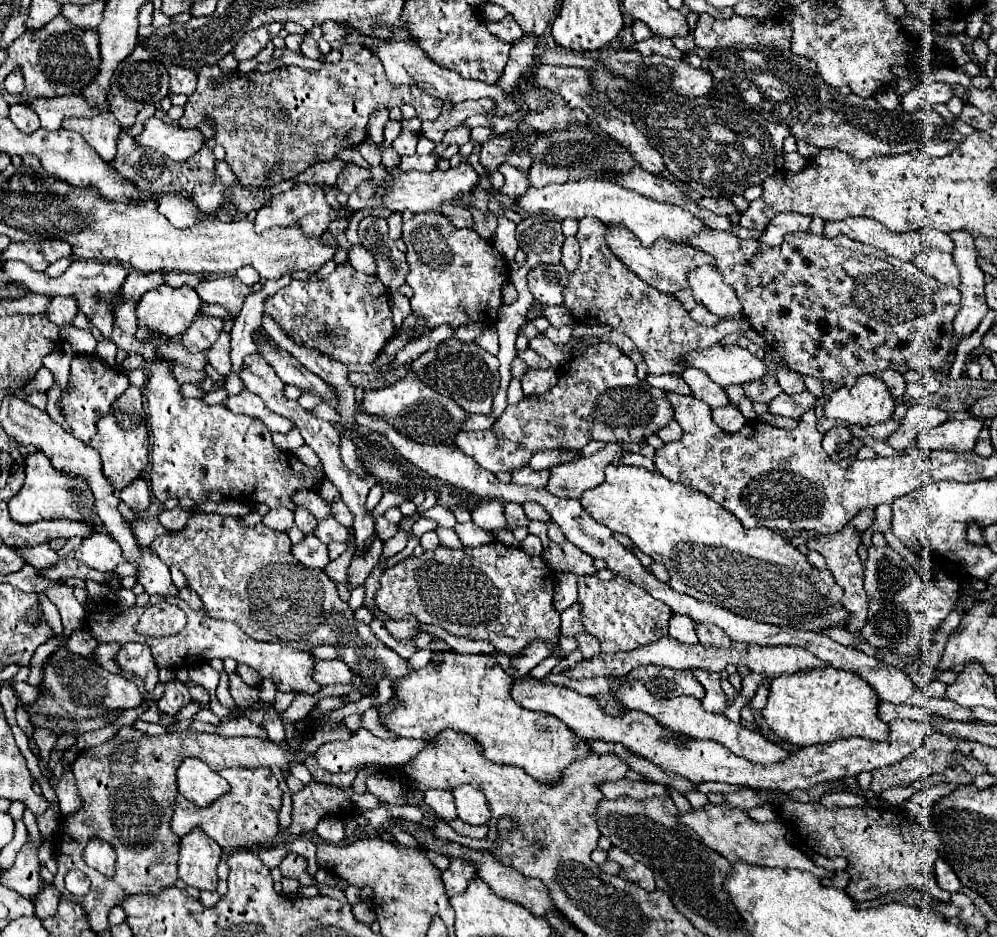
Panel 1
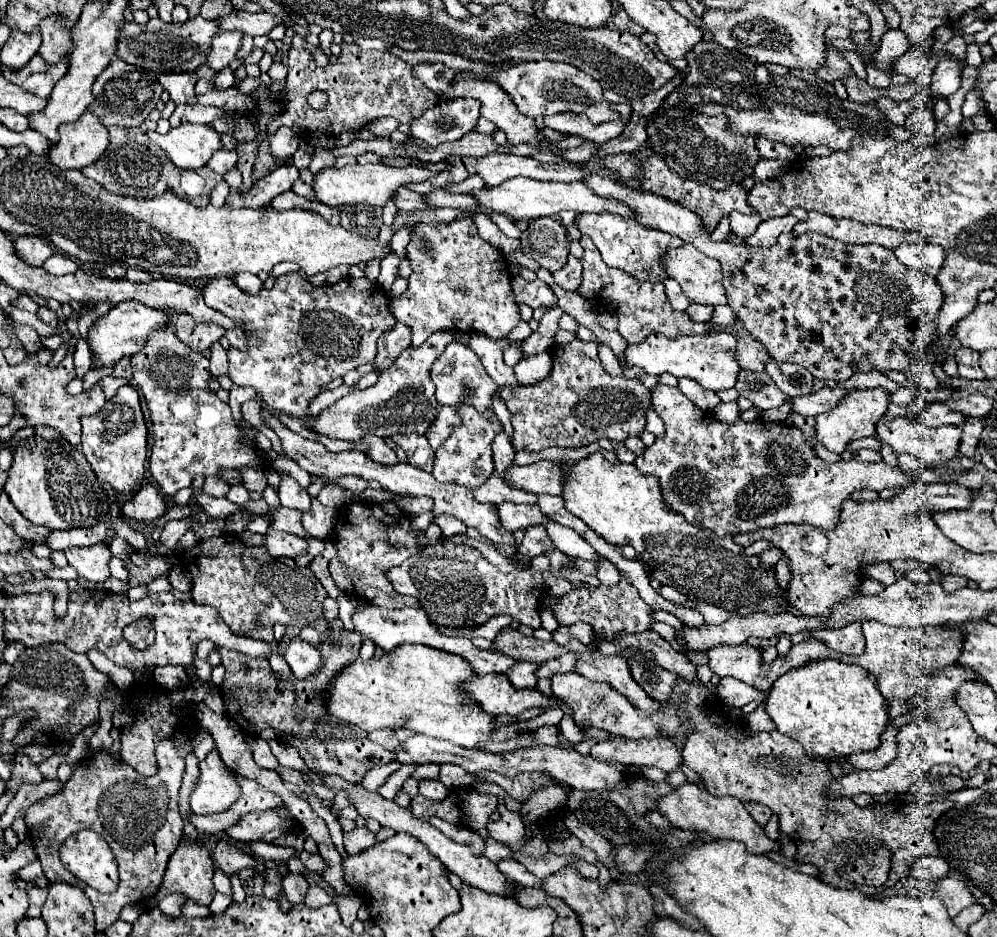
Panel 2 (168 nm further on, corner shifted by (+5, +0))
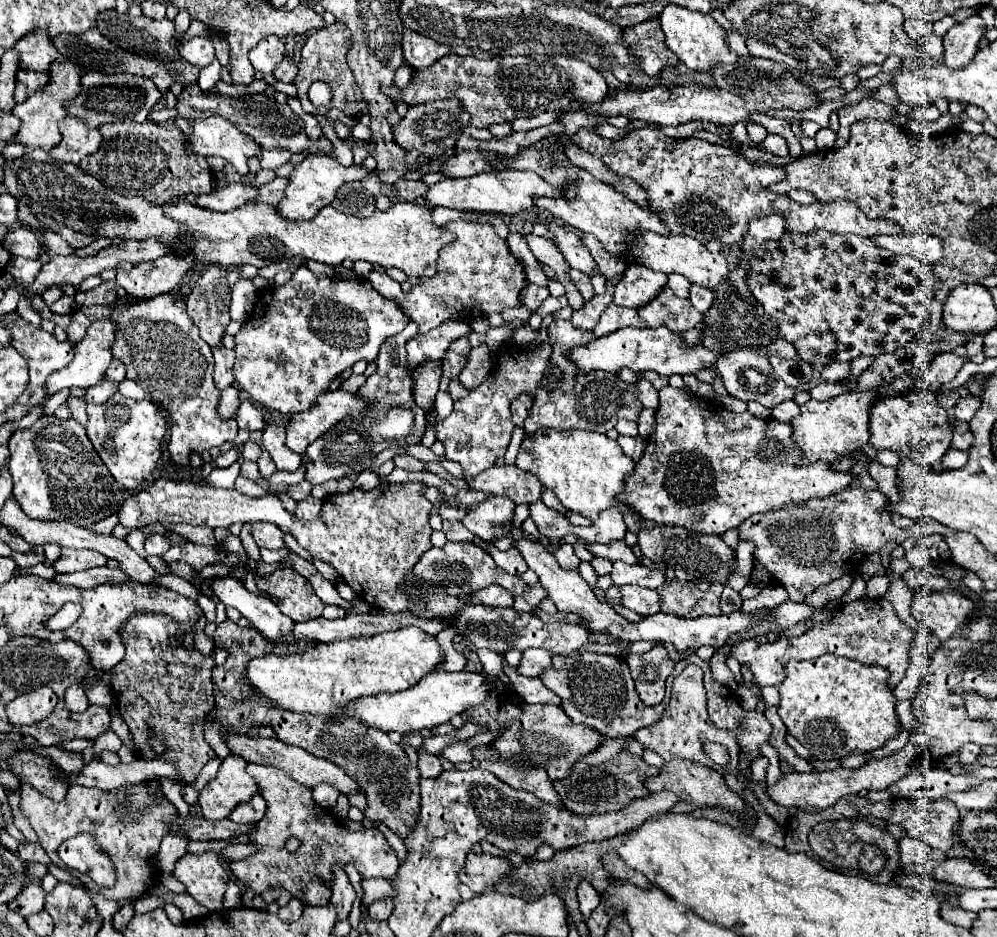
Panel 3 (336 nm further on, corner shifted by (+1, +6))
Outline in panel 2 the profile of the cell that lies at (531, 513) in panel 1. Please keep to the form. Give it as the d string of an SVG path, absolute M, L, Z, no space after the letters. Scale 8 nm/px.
M551 518L543 522L551 542L555 548L559 548L561 552L565 552L567 556L581 556L585 560L595 560L599 554L591 548L589 542L585 542L585 538L581 538L575 530L571 528L565 528L557 522L553 522Z

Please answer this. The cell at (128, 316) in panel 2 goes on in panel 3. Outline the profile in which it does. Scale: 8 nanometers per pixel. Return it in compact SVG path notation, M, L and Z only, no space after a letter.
M97 320L97 322L93 322L89 328L87 328L87 334L85 334L85 338L81 340L81 342L77 342L77 344L73 344L73 360L65 366L65 368L61 368L61 370L57 370L57 372L53 372L49 378L47 378L47 382L45 382L45 394L49 396L49 394L57 394L57 392L61 392L61 390L65 390L65 388L89 388L89 386L93 386L93 384L99 384L103 378L105 378L105 370L107 370L107 366L109 366L109 362L111 362L111 344L113 344L113 330L115 330L115 326L113 326L113 322L109 322L109 320Z

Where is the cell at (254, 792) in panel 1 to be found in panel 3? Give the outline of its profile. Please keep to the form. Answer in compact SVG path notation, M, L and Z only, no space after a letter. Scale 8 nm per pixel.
M257 794L257 798L251 798L251 802L237 806L229 814L229 820L237 822L237 824L257 824L265 816L265 810L267 810L267 804L261 798L261 794Z

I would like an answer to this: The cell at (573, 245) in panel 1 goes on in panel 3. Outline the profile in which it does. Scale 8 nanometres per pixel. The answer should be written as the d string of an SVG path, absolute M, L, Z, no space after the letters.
M571 270L571 280L577 286L577 290L581 292L581 296L585 298L585 302L595 296L593 294L593 286L591 286L591 278L587 274L581 274L579 270Z

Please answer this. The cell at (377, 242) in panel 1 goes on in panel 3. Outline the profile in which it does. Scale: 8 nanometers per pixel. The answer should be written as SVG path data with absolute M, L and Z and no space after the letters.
M347 182L345 186L341 186L331 206L335 210L341 210L343 214L357 214L357 216L369 216L377 210L373 194L367 192L359 182Z

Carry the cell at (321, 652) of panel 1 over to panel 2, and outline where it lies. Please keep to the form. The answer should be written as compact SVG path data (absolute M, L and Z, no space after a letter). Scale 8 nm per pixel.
M343 593L337 599L339 604L339 617L342 622L345 622L344 629L346 631L353 631L352 614L358 606L357 600L353 595Z

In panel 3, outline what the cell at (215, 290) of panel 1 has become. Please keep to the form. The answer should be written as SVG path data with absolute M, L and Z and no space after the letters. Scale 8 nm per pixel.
M299 266L299 268L293 272L291 280L289 280L285 286L267 290L267 292L263 294L263 300L259 302L259 306L257 306L257 310L253 312L251 320L241 328L241 332L235 334L235 342L237 342L235 354L237 354L237 358L235 358L235 366L233 366L233 376L235 376L235 380L239 382L239 386L249 394L249 398L251 398L253 402L261 404L263 408L267 408L267 410L271 410L271 412L279 412L279 414L305 412L305 410L309 410L309 406L313 406L313 402L315 402L315 398L317 398L319 394L327 392L329 382L331 382L337 374L341 374L343 370L351 368L351 366L353 366L355 362L359 362L359 360L369 360L369 362L373 362L373 360L377 358L379 346L385 342L385 338L389 338L389 336L401 332L401 330L407 326L407 322L409 322L409 318L403 314L401 306L399 306L395 300L383 298L377 290L373 290L373 286L369 286L369 280L365 280L365 278L341 280L341 278L335 278L335 276L313 274L307 266Z

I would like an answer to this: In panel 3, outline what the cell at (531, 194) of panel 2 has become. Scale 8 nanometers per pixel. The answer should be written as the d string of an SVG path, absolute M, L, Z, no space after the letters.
M493 170L493 172L481 172L469 178L457 178L457 180L441 180L433 186L429 186L427 194L423 196L427 204L431 206L443 206L443 208L455 208L455 210L473 210L473 212L495 212L503 216L513 216L523 210L529 210L529 206L535 208L533 196L561 196L559 190L555 190L551 184L547 184L541 176L533 172L519 172L519 170Z

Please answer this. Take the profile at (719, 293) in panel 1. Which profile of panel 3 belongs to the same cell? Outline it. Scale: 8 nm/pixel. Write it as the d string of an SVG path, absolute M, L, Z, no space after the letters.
M637 232L633 234L631 242L629 242L629 254L633 258L633 262L643 264L651 270L657 272L665 272L665 274L683 274L687 276L693 284L705 286L705 288L715 288L719 282L723 282L729 274L727 268L727 260L723 254L713 254L709 252L701 242L697 242L695 238L687 238L687 236L661 236L655 232Z

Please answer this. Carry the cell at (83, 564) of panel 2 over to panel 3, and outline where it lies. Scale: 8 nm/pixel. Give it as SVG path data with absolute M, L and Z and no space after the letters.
M61 548L59 560L53 562L53 570L57 574L65 572L79 572L89 570L95 566L105 566L107 558L103 554L97 554L95 550L75 550L75 548Z

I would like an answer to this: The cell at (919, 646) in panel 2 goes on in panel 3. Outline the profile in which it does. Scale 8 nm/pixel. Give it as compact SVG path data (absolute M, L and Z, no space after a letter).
M859 598L839 606L833 612L833 620L817 624L801 636L781 636L773 644L757 644L755 640L739 642L733 646L733 654L741 664L749 664L753 678L761 686L779 686L783 682L783 668L791 660L807 660L823 654L835 654L849 660L857 660L867 666L883 666L889 670L889 688L895 688L909 666L909 642L915 632L907 628L895 614L895 608L885 598Z

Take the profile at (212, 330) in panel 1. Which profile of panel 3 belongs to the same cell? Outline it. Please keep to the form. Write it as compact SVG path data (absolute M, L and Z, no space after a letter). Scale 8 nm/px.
M205 266L193 292L187 298L189 316L199 326L201 338L217 348L229 324L231 286L225 278L227 270L221 266Z

